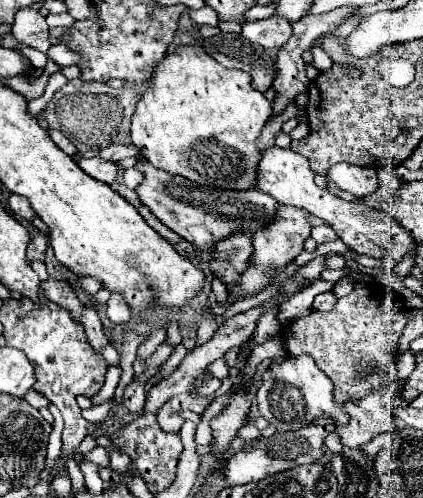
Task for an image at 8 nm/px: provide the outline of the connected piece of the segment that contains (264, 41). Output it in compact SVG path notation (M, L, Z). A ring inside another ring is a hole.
M275 14L265 20L245 22L243 36L251 42L259 42L263 48L281 48L291 36L291 24L283 16Z

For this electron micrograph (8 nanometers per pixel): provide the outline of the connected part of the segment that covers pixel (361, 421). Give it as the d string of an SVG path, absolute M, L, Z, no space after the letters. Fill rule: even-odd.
M373 392L363 400L347 402L347 406L343 408L351 416L351 420L349 424L339 426L337 434L341 438L341 444L347 448L363 448L363 444L367 444L369 440L395 430L395 424L385 422L385 414L381 414L383 392Z

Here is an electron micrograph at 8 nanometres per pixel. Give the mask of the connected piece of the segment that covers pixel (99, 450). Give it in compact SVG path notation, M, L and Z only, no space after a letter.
M97 446L91 452L84 455L84 459L97 464L98 466L109 466L109 455L104 447Z

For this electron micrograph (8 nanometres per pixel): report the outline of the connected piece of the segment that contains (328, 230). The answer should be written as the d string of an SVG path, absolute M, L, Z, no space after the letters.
M331 226L313 227L310 235L317 244L323 244L324 242L329 242L329 240L335 240L337 238L337 234L335 234Z

